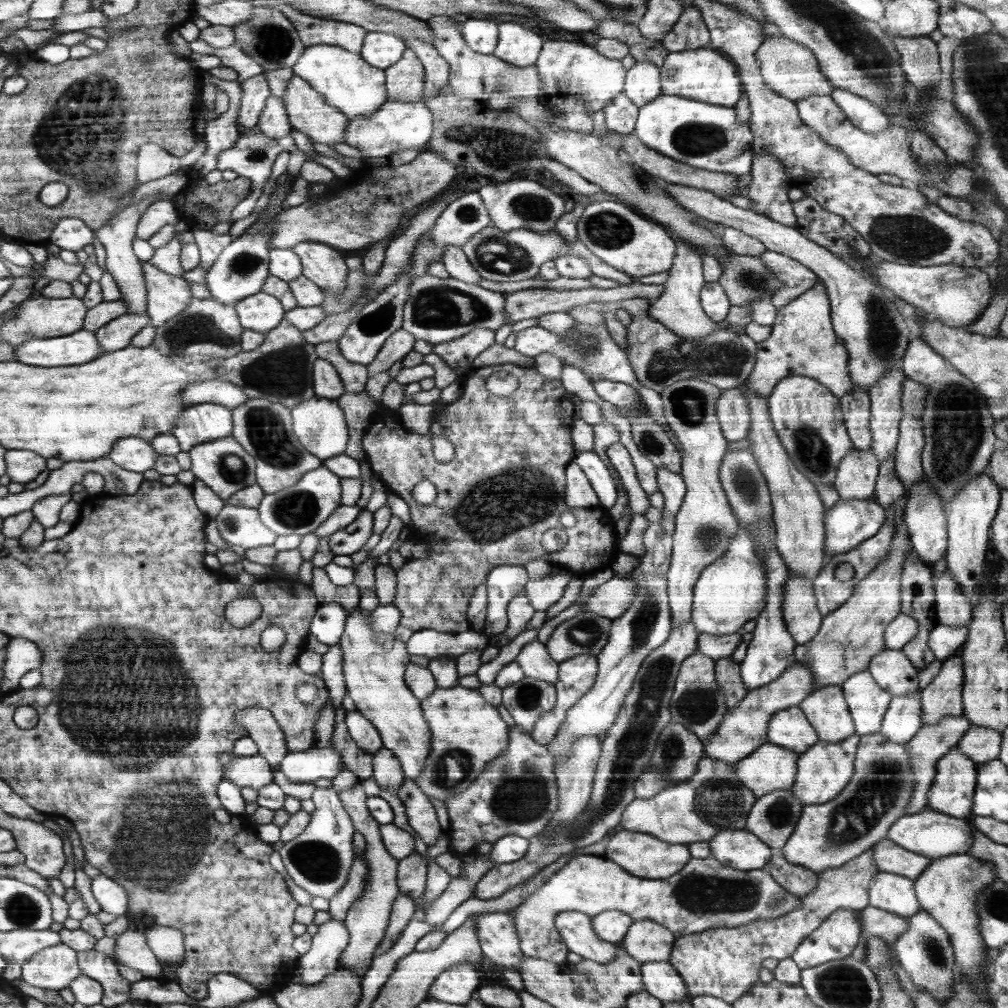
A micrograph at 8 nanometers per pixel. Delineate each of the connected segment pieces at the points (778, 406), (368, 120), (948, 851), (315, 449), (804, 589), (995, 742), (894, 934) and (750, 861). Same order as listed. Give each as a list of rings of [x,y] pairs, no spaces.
[[[792,375],[774,387],[768,401],[774,430],[796,467],[815,485],[834,484],[841,460],[854,448],[840,398],[814,377]]]
[[[388,100],[378,108],[376,113],[351,119],[343,142],[358,148],[366,157],[388,158],[407,148],[427,150],[429,140],[433,138],[433,130],[433,113],[424,101]]]
[[[926,808],[918,814],[902,816],[890,828],[886,839],[890,839],[906,850],[938,859],[968,852],[969,848],[973,846],[974,832],[970,820],[954,818]]]
[[[313,396],[292,410],[293,431],[305,449],[320,460],[342,454],[349,442],[349,424],[336,399]]]
[[[790,574],[785,586],[783,586],[783,616],[786,626],[793,635],[793,639],[798,645],[806,644],[817,636],[817,632],[824,622],[820,609],[817,607],[817,597],[813,589],[813,581],[807,578]]]
[[[972,726],[964,738],[957,744],[960,753],[966,754],[970,760],[976,763],[988,763],[998,759],[1001,754],[1001,744],[1004,737],[1001,732],[993,728],[984,728],[983,726]]]
[[[869,905],[860,912],[861,930],[867,936],[879,936],[890,945],[909,928],[907,917]]]
[[[726,830],[708,841],[711,853],[720,864],[746,871],[768,866],[773,849],[760,837],[744,830]]]

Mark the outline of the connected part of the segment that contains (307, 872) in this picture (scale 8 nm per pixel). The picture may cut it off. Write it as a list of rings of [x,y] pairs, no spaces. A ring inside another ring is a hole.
[[[316,788],[308,798],[315,804],[310,824],[299,837],[285,842],[279,853],[287,873],[297,886],[304,888],[312,897],[322,896],[332,900],[338,890],[344,888],[351,864],[358,861],[352,848],[356,830],[333,788]]]

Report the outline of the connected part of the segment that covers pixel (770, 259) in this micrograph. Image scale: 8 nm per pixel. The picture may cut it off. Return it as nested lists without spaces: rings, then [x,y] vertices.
[[[770,250],[760,254],[760,258],[774,272],[774,276],[782,282],[782,287],[776,290],[776,294],[770,299],[776,309],[786,307],[786,304],[792,303],[794,299],[820,282],[816,273],[796,259]]]

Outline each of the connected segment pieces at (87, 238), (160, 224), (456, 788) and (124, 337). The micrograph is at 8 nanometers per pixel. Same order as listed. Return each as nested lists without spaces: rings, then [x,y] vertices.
[[[76,217],[65,218],[57,224],[49,243],[66,250],[79,251],[89,244],[94,244],[97,233],[85,220]]]
[[[162,199],[154,203],[142,217],[142,222],[137,230],[138,236],[152,241],[164,231],[168,224],[180,225],[181,219],[174,199]]]
[[[461,684],[452,688],[437,688],[432,695],[421,700],[421,707],[432,730],[433,750],[426,760],[422,776],[414,777],[414,783],[426,796],[446,803],[448,799],[468,790],[490,763],[506,752],[508,724],[477,689]]]
[[[126,314],[100,328],[97,336],[106,352],[123,350],[131,346],[138,332],[142,332],[146,326],[150,325],[152,325],[152,318],[149,314],[142,314],[142,316]]]

